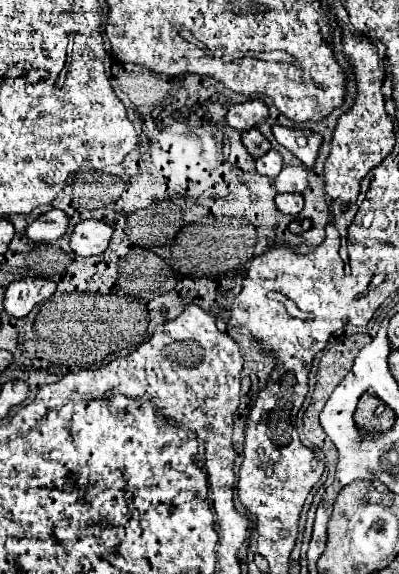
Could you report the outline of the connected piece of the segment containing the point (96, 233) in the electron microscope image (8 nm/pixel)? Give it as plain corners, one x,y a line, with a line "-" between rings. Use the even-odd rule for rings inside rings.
95,219
81,221
71,235
71,249
81,257
101,255
109,247
111,235
113,235
111,225
103,221

